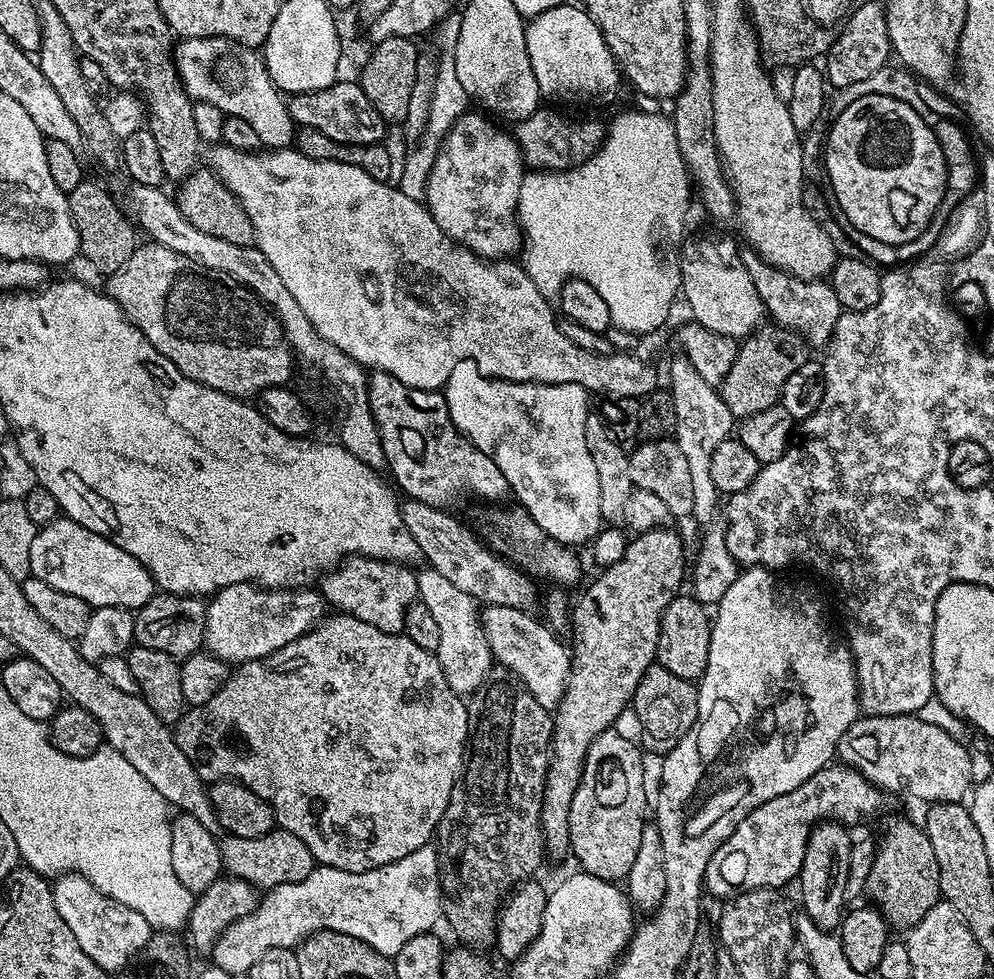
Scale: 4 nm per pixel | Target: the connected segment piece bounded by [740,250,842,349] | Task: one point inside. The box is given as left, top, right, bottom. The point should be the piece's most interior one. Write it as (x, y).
(808, 306)

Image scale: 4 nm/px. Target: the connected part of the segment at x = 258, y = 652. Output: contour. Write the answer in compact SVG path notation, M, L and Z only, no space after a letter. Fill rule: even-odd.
M252 582L231 584L219 589L206 604L203 647L225 662L236 660L237 665L247 664L249 660L262 660L265 656L273 656L278 649L286 647L290 642L298 639L299 636L305 636L307 632L313 631L314 625L321 619L321 593L319 591L296 591L300 590L269 588L267 586L257 586Z

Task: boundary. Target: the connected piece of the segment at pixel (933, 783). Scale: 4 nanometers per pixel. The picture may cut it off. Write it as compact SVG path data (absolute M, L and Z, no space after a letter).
M916 714L861 715L836 743L836 756L841 765L855 768L881 789L900 792L905 788L910 795L927 802L960 802L974 784L972 756L952 734L947 728L927 724Z

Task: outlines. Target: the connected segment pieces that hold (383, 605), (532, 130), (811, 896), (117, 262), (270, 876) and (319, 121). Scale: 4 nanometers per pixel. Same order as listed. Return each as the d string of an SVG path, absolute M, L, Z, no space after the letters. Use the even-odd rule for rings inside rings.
M366 556L347 557L339 567L332 570L337 570L337 572L329 571L327 573L329 576L325 578L324 588L322 587L323 599L327 603L329 600L336 607L336 610L339 610L341 613L350 615L356 620L366 622L378 630L393 634L403 633L404 621L408 619L408 609L412 607L418 596L417 573L415 571L412 573L408 568L411 567L390 560L373 560Z
M540 106L536 112L519 121L515 139L524 155L525 165L532 170L571 170L596 155L604 142L606 128L596 120L588 120L584 125L575 124L563 116L563 111Z
M821 821L809 832L806 854L803 856L803 866L797 879L800 886L800 898L804 908L803 913L824 931L835 931L842 921L848 899L845 894L850 870L850 854L854 843L850 838L849 829L835 821Z
M85 178L81 184L74 186L74 190L68 193L68 205L80 238L80 256L83 259L88 259L98 271L104 272L103 274L111 274L124 267L134 254L136 247L138 247L138 239L136 240L137 229L134 227L133 221L126 215L125 209L123 207L120 209L116 205L115 198L102 185L95 184L92 178Z
M273 830L262 838L238 838L231 834L219 841L220 863L233 877L240 877L256 890L271 890L278 884L297 884L312 872L314 861L310 850L294 834Z
M337 79L322 92L301 92L287 101L288 112L300 128L313 128L339 144L379 144L385 138L386 122L366 98L359 83Z

